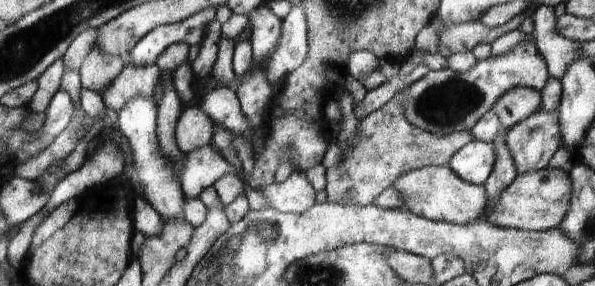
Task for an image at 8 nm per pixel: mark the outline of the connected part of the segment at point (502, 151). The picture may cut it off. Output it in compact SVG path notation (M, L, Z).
M503 132L493 141L497 147L497 165L492 175L486 180L485 192L488 194L489 207L498 199L498 195L517 179L517 162L514 161L512 151L506 147L506 140Z

